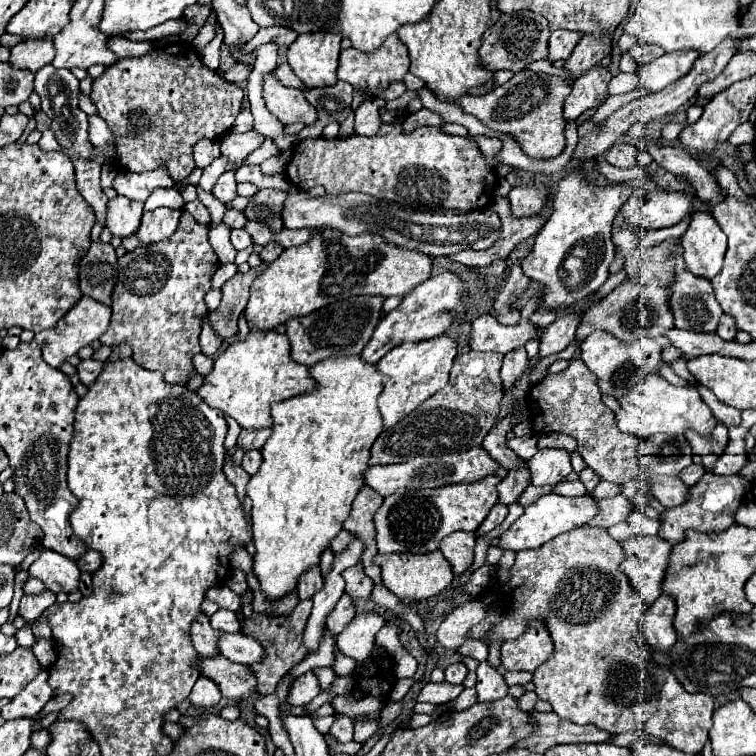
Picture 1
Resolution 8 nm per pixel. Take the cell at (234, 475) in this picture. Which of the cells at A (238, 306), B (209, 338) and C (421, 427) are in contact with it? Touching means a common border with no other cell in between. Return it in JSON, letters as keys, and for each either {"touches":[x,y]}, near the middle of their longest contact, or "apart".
{"A":"apart","B":"apart","C":"apart"}

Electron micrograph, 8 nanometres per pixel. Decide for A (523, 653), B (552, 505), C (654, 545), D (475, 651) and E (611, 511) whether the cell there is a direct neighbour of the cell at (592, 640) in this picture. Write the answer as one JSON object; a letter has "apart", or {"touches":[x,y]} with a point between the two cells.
{"A":{"touches":[547,632]},"B":{"touches":[551,539]},"C":{"touches":[629,579]},"D":{"touches":[463,644]},"E":{"touches":[598,526]}}

